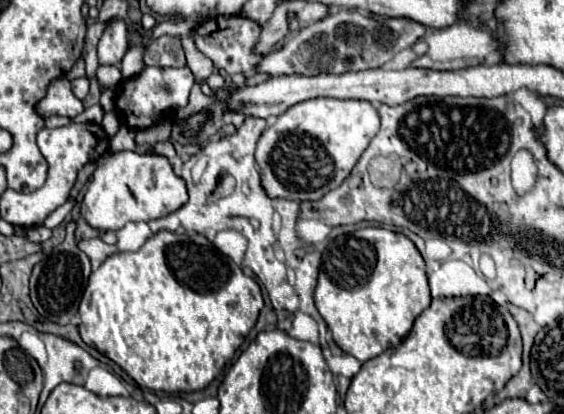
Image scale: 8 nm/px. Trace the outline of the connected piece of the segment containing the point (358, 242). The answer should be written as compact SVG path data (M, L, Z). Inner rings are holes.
M360 228L348 236L338 236L336 240L332 240L322 254L320 278L314 300L318 312L328 324L328 330L332 332L334 342L360 362L382 354L390 346L398 346L402 338L410 332L420 312L430 306L430 288L424 266L424 258L414 246L414 242L404 234L386 228Z

